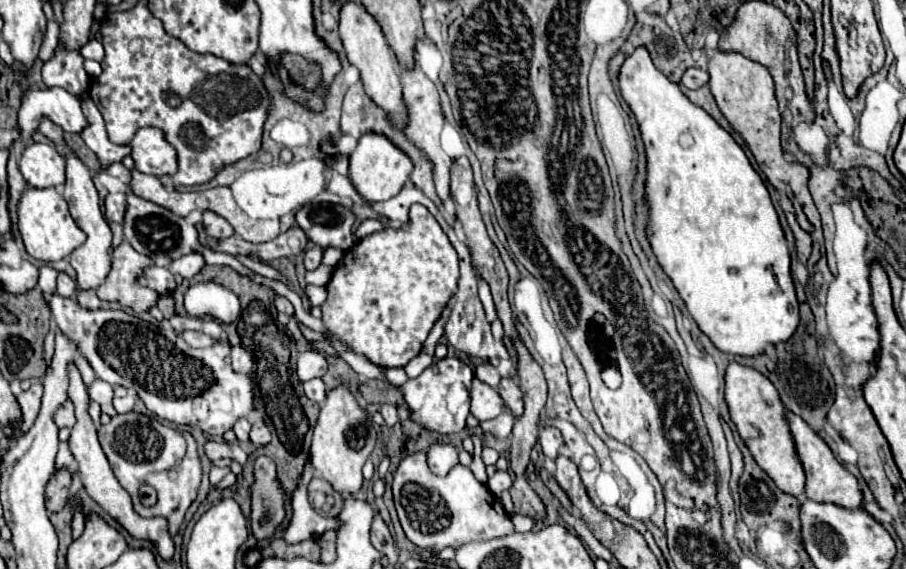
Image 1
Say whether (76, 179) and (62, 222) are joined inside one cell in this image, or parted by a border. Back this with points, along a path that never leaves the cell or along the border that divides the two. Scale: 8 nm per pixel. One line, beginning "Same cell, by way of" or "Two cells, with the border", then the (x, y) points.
Two cells, with the border (61, 187), (75, 223), (86, 235), (86, 241), (69, 255), (71, 263)

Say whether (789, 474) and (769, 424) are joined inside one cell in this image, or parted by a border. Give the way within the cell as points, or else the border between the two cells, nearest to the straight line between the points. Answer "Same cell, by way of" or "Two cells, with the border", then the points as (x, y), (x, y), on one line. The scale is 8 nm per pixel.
Same cell, by way of (770, 450)

